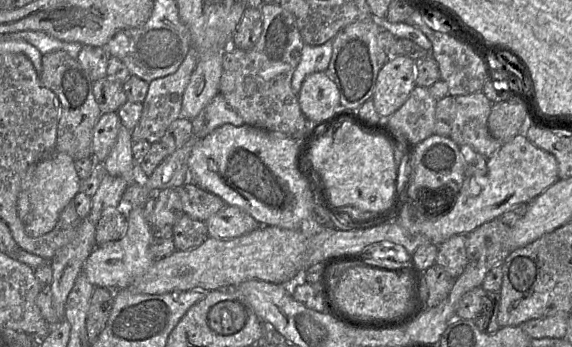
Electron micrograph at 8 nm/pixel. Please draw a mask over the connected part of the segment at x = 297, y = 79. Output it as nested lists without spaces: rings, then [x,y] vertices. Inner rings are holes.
[[[332,40],[323,45],[304,44],[301,59],[293,73],[291,87],[298,94],[306,76],[315,72],[326,72],[332,56]]]

